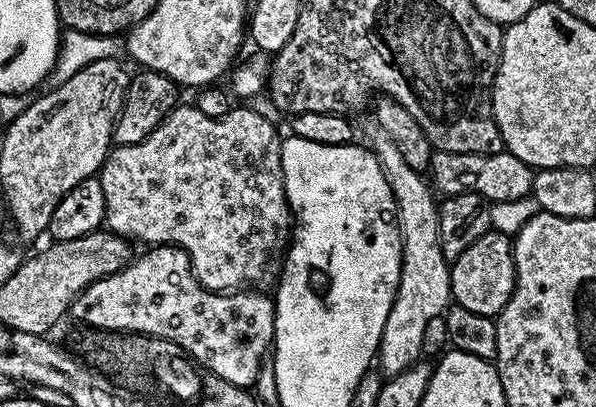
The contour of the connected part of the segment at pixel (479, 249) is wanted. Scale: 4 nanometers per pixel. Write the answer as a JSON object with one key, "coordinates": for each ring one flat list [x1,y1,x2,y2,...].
{"coordinates":[[491,229,486,235,479,237,479,241,467,245,460,257,452,260,449,280,451,299,456,306,471,309,471,313,496,317,507,305,516,280,517,270,510,236]]}

